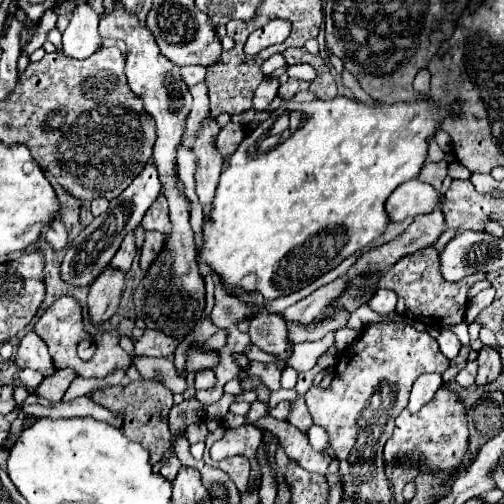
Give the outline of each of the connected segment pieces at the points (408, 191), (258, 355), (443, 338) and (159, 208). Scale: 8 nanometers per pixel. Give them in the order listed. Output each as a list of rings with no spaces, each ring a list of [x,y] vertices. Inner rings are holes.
[[[407,180],[387,198],[385,212],[389,216],[389,222],[403,222],[405,218],[429,212],[437,202],[441,202],[441,196],[431,184]]]
[[[251,345],[251,347],[246,350],[246,356],[250,361],[258,361],[263,363],[278,362],[277,356],[263,352],[256,345]]]
[[[443,329],[436,340],[441,352],[449,360],[455,358],[459,354],[461,342],[459,342],[459,338],[457,338],[452,331]]]
[[[159,196],[151,208],[145,212],[145,218],[141,222],[145,230],[157,230],[167,234],[169,232],[169,216],[167,216],[167,200],[165,196]]]

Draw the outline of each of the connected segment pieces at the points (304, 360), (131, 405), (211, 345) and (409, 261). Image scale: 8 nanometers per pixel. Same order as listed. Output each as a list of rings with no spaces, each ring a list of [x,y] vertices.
[[[329,332],[329,336],[315,340],[315,342],[301,342],[293,346],[293,356],[289,358],[289,364],[297,372],[311,370],[317,364],[317,358],[327,352],[335,344],[335,332]]]
[[[137,380],[131,382],[127,386],[105,386],[105,388],[95,388],[91,394],[91,400],[95,400],[97,404],[105,406],[111,412],[119,412],[123,416],[123,432],[125,436],[129,436],[131,440],[137,440],[143,448],[149,450],[151,458],[149,462],[155,464],[163,458],[163,454],[169,450],[171,446],[171,434],[167,428],[167,416],[169,410],[173,406],[173,394],[151,380]]]
[[[220,329],[216,334],[214,334],[212,337],[207,339],[201,344],[201,347],[204,350],[211,350],[215,349],[218,350],[219,348],[222,348],[227,343],[227,331]]]
[[[433,246],[423,248],[421,252],[415,252],[413,256],[405,256],[405,260],[399,260],[393,264],[385,276],[381,276],[381,288],[389,288],[397,294],[397,312],[411,318],[421,320],[425,324],[459,324],[463,322],[465,308],[467,308],[467,290],[477,280],[484,280],[485,273],[476,272],[459,280],[459,282],[445,282],[441,280],[439,268],[437,268],[437,252]]]

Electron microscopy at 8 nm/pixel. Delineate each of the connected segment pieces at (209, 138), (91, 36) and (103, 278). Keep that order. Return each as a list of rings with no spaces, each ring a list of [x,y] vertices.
[[[209,116],[195,138],[193,144],[193,152],[195,152],[195,162],[197,162],[197,170],[195,170],[195,182],[197,182],[197,196],[199,202],[203,204],[203,212],[205,216],[209,214],[209,208],[213,204],[213,196],[215,196],[215,188],[219,182],[219,174],[223,168],[223,158],[219,154],[219,150],[215,148],[215,138],[219,134],[219,124],[215,122],[213,116]]]
[[[89,2],[77,4],[77,8],[73,10],[73,18],[61,38],[63,56],[85,60],[97,48],[101,48],[101,36],[98,32],[99,21],[98,15]]]
[[[113,268],[105,270],[89,288],[87,306],[89,306],[89,320],[95,326],[107,322],[119,308],[119,298],[123,292],[123,278],[121,272],[113,272]]]

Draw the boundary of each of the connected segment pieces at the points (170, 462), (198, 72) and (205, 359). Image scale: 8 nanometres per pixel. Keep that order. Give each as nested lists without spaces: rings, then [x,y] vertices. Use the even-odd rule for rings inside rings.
[[[173,454],[171,458],[163,460],[163,466],[161,466],[161,476],[163,476],[165,480],[173,482],[173,480],[175,480],[175,476],[177,476],[177,470],[179,470],[179,468],[181,468],[181,464],[179,464],[179,458]]]
[[[187,66],[187,68],[181,68],[181,76],[187,86],[193,86],[193,84],[205,80],[205,68],[203,66]]]
[[[197,344],[191,346],[191,352],[187,354],[187,370],[191,372],[199,372],[199,370],[207,370],[213,368],[217,364],[219,356],[215,352],[199,352]]]

